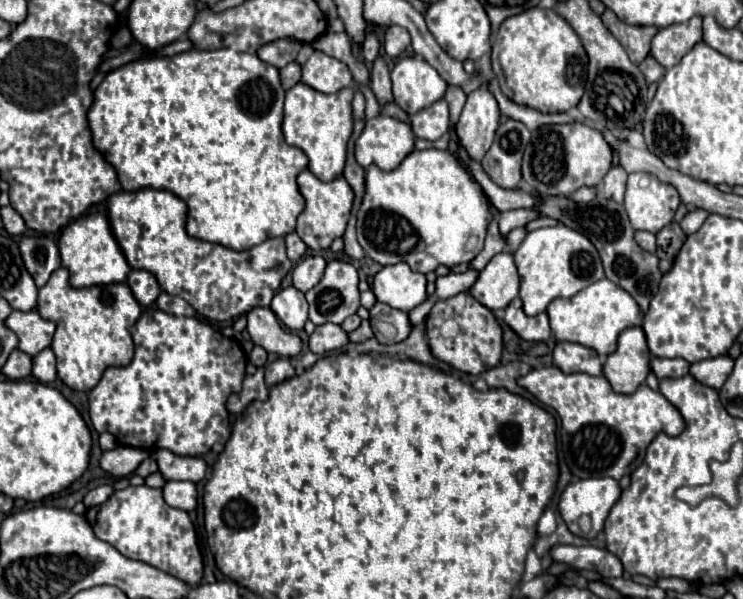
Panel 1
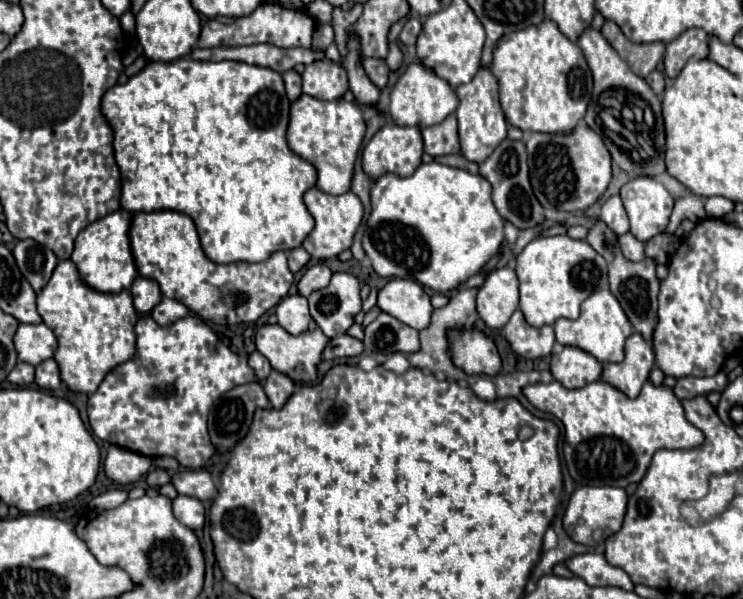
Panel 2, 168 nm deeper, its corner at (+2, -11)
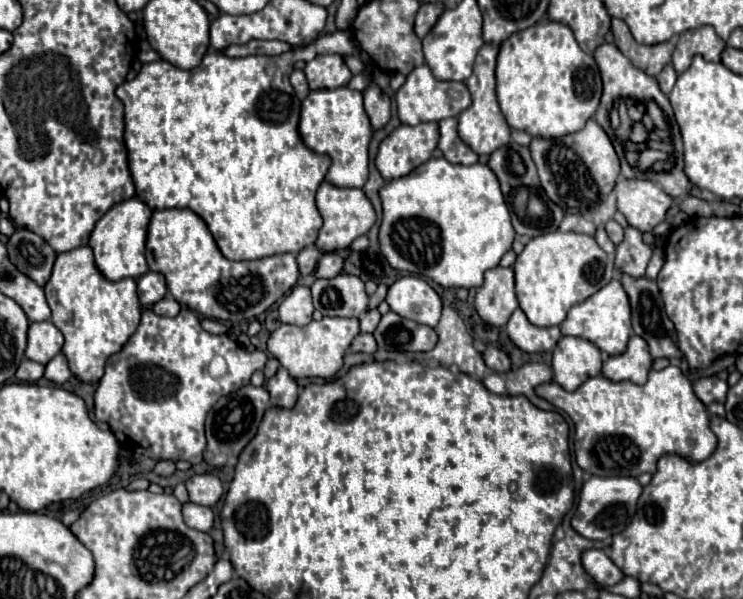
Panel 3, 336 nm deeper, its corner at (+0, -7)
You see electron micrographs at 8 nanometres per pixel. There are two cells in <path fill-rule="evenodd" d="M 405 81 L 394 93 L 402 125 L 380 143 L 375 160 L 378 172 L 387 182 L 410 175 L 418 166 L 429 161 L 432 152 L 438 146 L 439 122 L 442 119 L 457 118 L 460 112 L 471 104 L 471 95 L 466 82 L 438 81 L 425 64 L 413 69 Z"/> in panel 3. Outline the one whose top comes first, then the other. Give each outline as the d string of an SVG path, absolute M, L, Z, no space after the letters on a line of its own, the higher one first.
M425 64L416 67L404 84L394 93L398 105L398 117L402 124L440 122L442 119L457 118L460 112L470 107L471 95L466 82L442 82L435 79L432 70Z
M439 122L402 124L378 148L375 164L385 181L410 175L432 158L440 137Z

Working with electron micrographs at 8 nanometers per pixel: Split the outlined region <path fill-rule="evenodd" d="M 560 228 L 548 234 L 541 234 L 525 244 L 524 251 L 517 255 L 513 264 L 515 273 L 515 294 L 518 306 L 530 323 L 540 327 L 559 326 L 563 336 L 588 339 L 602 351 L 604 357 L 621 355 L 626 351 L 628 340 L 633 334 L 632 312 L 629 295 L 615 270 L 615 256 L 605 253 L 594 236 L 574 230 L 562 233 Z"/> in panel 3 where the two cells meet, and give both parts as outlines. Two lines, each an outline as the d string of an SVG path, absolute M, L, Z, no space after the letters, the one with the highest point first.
M560 228L530 238L513 264L518 306L530 323L540 327L560 326L571 307L594 295L617 275L615 256L605 253L594 236L577 230L574 233L562 231Z
M618 274L612 281L596 291L594 295L571 307L566 320L559 329L563 336L576 336L588 339L602 351L604 357L621 355L626 351L628 340L633 334L632 312L629 295L622 284Z

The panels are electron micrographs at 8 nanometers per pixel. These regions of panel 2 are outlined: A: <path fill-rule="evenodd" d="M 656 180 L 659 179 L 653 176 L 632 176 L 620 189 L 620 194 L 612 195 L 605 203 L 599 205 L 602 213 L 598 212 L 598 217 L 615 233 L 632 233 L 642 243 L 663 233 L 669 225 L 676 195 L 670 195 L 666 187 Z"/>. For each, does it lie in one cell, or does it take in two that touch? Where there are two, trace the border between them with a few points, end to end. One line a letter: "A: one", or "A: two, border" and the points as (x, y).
A: two, border (619, 194), (628, 217), (629, 232)

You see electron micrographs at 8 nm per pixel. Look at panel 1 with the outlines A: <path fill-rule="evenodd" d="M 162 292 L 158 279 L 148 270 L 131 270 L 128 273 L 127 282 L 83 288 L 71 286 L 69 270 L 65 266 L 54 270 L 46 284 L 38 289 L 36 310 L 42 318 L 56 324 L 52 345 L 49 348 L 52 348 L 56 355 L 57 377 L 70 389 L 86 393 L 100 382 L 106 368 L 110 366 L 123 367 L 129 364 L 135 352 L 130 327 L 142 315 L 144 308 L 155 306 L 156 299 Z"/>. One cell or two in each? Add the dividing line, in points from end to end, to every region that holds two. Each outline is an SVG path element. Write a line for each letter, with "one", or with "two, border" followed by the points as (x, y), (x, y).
A: two, border (127, 282), (134, 298), (144, 307)

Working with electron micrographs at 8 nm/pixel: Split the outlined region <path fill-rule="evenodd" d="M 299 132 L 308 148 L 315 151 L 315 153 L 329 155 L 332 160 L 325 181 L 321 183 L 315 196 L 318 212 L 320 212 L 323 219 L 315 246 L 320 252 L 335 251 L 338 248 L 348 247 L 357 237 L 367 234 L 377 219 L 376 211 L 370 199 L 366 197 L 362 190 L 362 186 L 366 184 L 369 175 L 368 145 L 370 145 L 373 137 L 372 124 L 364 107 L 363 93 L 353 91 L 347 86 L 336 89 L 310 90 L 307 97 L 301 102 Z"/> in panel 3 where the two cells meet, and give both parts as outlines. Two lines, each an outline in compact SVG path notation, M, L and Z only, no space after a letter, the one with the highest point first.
M347 86L310 90L301 102L299 132L308 148L331 157L326 182L342 188L362 188L366 184L369 175L368 145L371 143L373 130L361 91L353 91Z
M325 180L316 192L315 201L323 219L322 228L315 243L320 252L335 251L338 248L350 246L352 241L367 234L376 223L376 211L362 188L336 187Z

